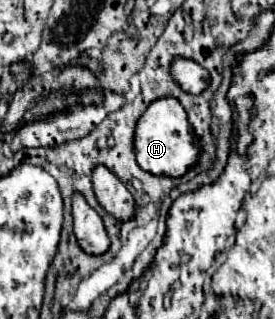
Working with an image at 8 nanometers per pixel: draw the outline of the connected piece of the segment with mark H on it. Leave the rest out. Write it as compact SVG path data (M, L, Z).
M172 96L158 98L144 110L134 130L134 152L138 166L152 174L168 174L178 178L196 164L200 150L194 146L194 136L192 128L188 126L188 116L184 114L184 108L176 98Z

